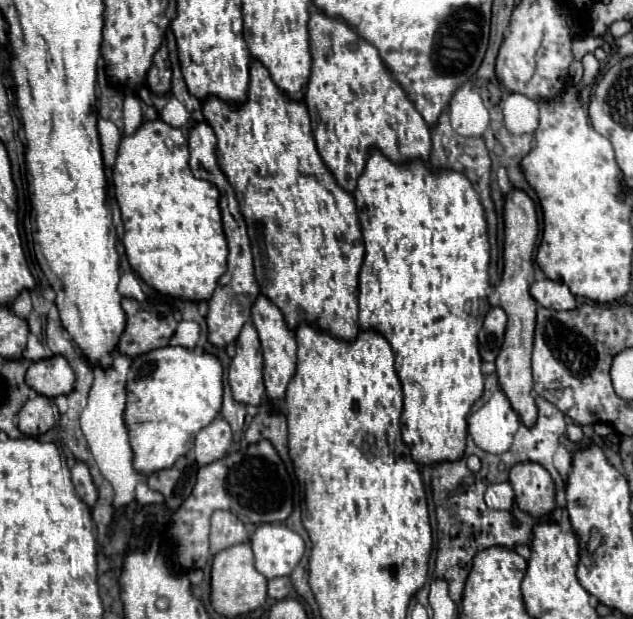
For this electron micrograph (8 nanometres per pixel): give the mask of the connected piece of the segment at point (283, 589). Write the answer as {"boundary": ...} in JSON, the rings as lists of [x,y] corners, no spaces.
{"boundary":[[[277,577],[269,581],[269,597],[271,599],[285,599],[291,595],[291,579],[289,577]]]}

